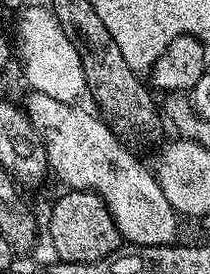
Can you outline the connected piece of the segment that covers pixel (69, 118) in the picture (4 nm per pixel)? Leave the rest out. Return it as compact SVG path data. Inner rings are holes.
M35 91L28 96L24 107L44 142L49 171L55 172L67 189L95 192L108 206L127 244L172 244L179 239L180 217L172 202L164 198L153 171L118 141L115 129L101 115L90 113L86 106L60 102Z

